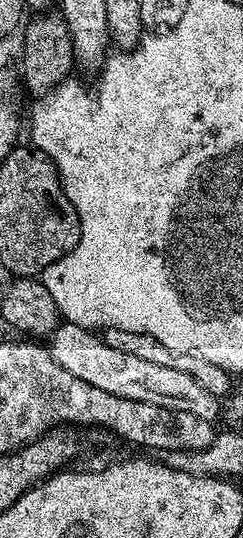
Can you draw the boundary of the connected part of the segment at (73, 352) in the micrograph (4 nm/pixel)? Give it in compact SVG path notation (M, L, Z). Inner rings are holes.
M60 323L51 332L49 350L52 359L61 363L65 371L77 375L77 379L85 379L85 383L93 383L93 387L101 387L101 391L109 391L109 395L121 395L121 399L153 403L173 411L189 411L189 415L209 422L220 416L220 398L209 395L209 391L205 391L197 379L185 375L185 371L173 371L173 367L161 367L158 363L137 359L137 355L125 355L125 351L109 347L98 332L80 325Z

